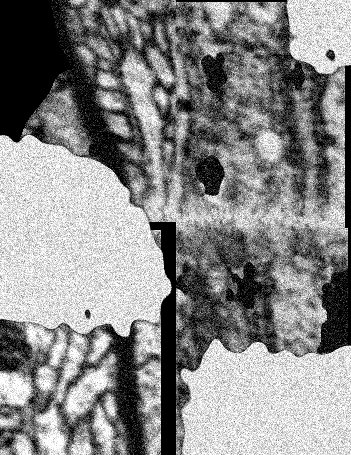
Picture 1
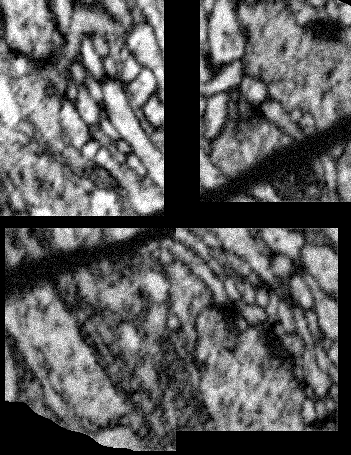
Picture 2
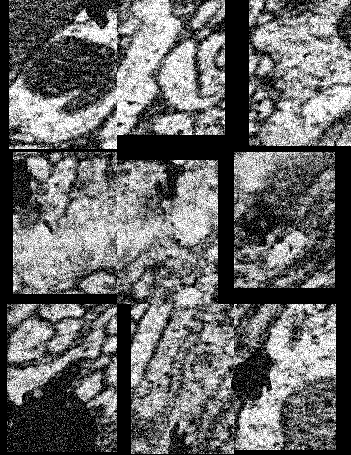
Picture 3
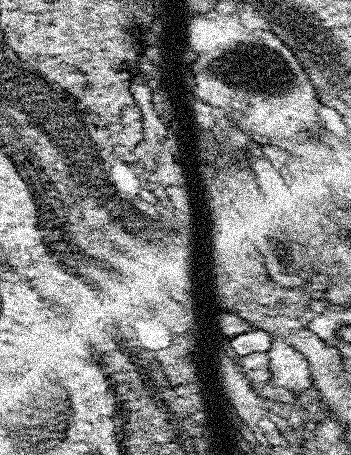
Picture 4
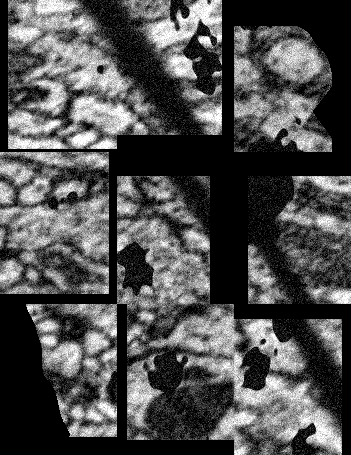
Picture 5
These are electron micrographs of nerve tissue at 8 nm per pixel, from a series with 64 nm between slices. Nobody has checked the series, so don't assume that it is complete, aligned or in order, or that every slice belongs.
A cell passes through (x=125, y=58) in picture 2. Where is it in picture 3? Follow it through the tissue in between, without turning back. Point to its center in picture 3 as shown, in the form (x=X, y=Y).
(x=68, y=332)

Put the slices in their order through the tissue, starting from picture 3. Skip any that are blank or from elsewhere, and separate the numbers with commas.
3, 5, 4, 1, 2

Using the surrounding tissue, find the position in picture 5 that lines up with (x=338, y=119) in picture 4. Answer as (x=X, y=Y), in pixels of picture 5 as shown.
(x=110, y=413)

